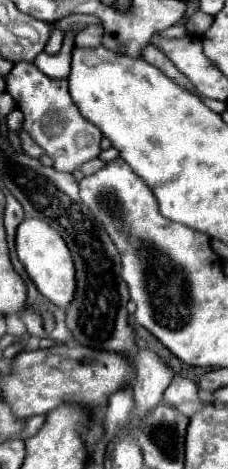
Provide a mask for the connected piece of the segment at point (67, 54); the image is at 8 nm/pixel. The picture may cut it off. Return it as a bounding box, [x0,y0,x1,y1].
[33,30,75,78]

